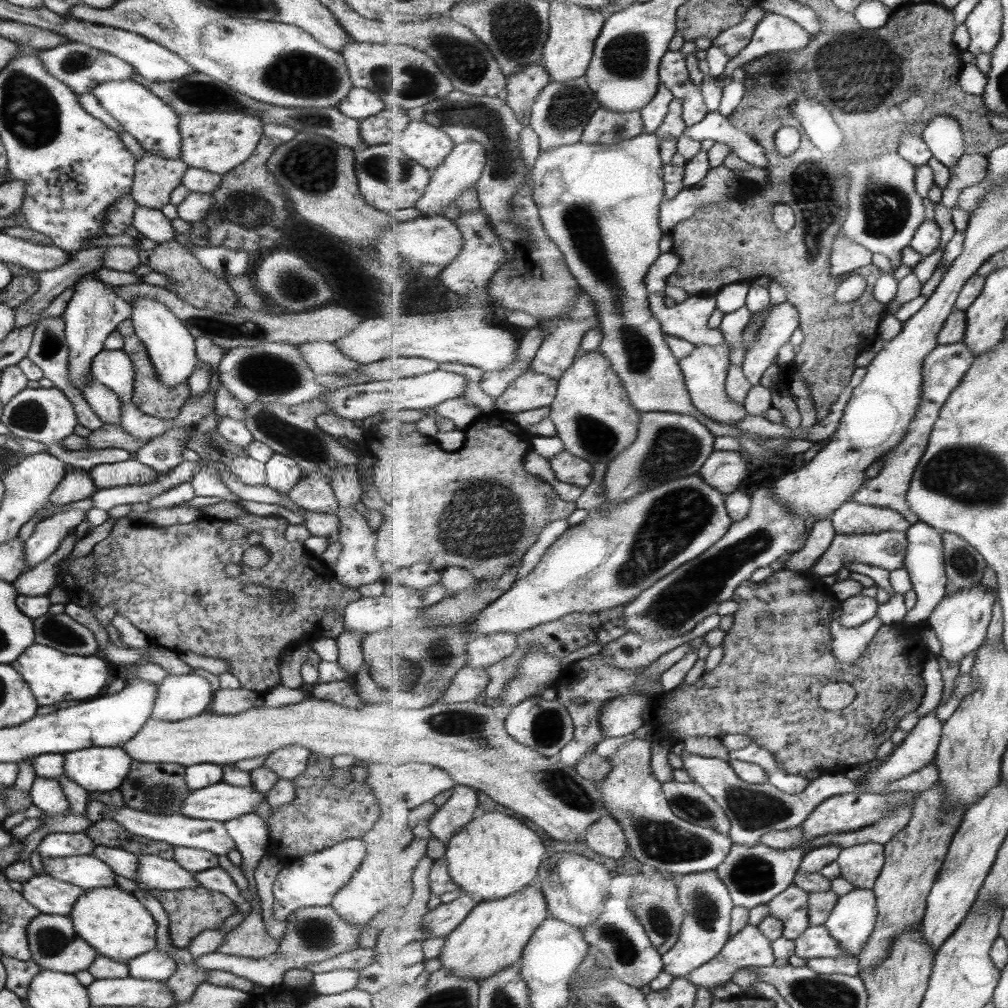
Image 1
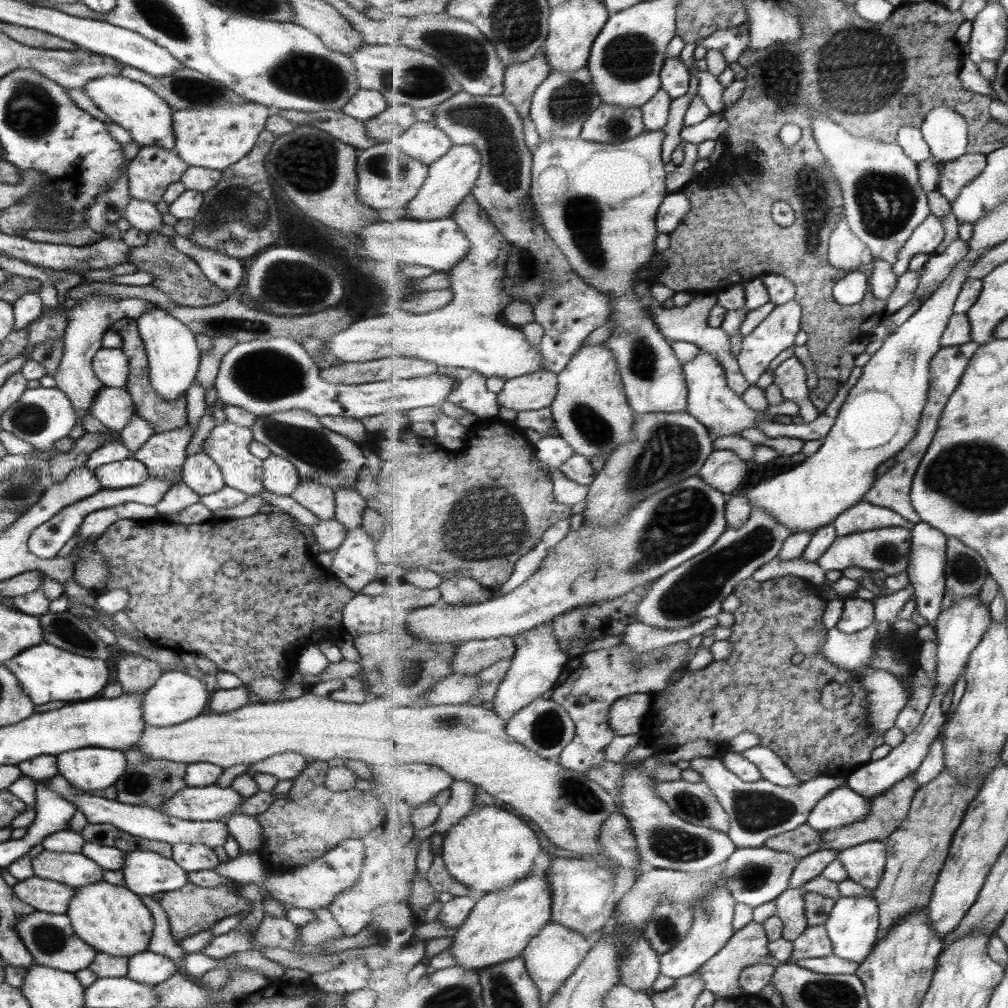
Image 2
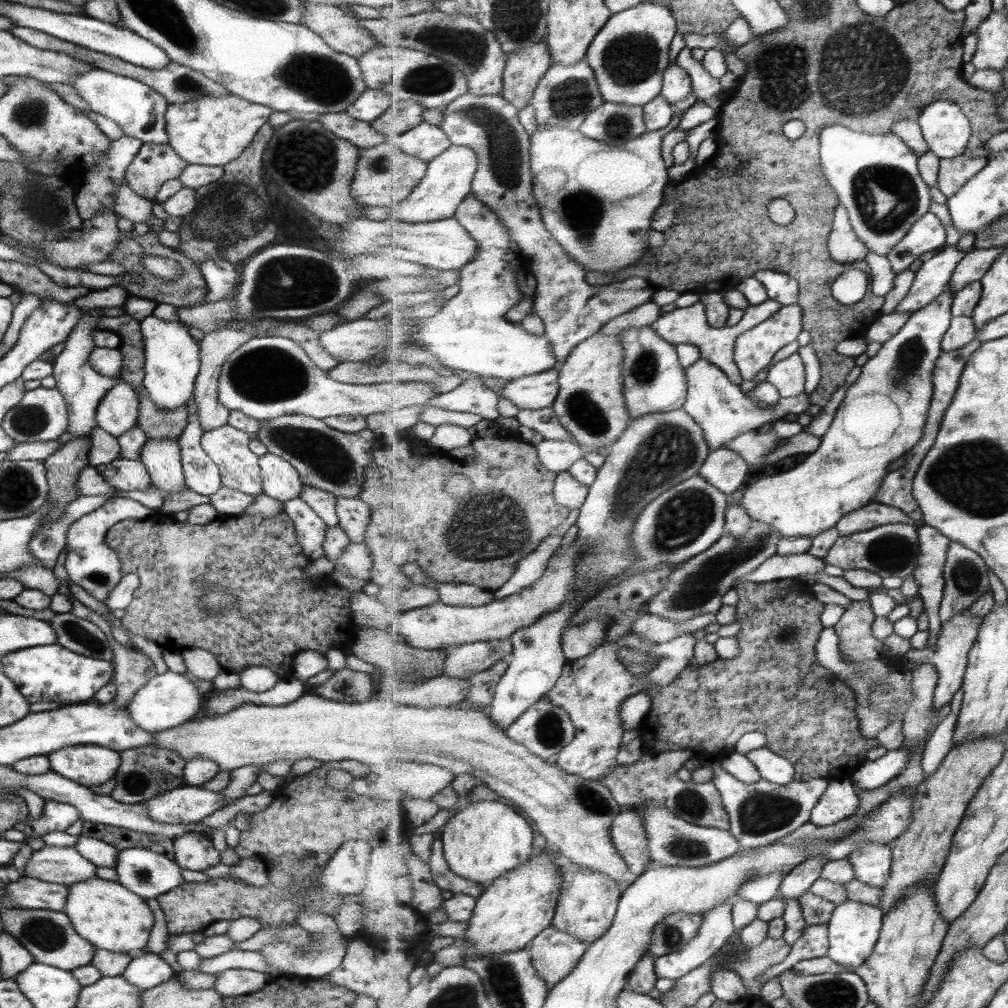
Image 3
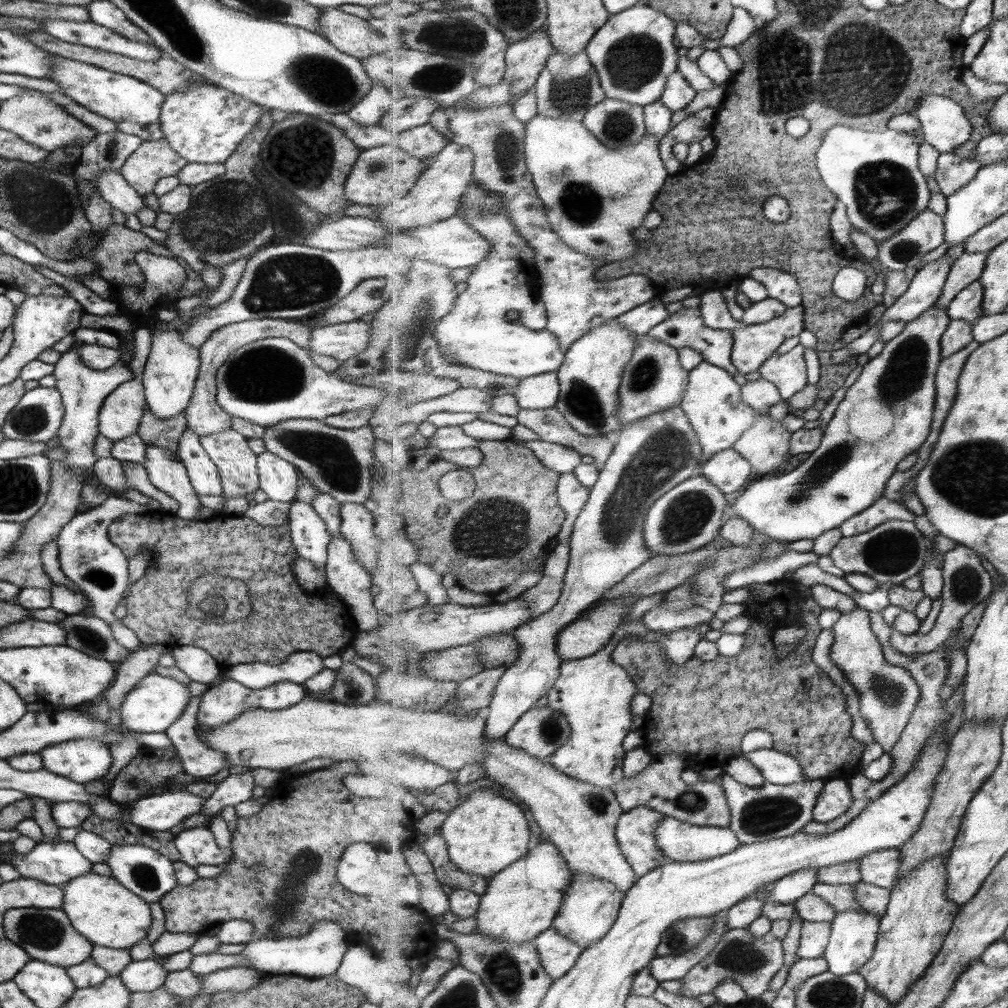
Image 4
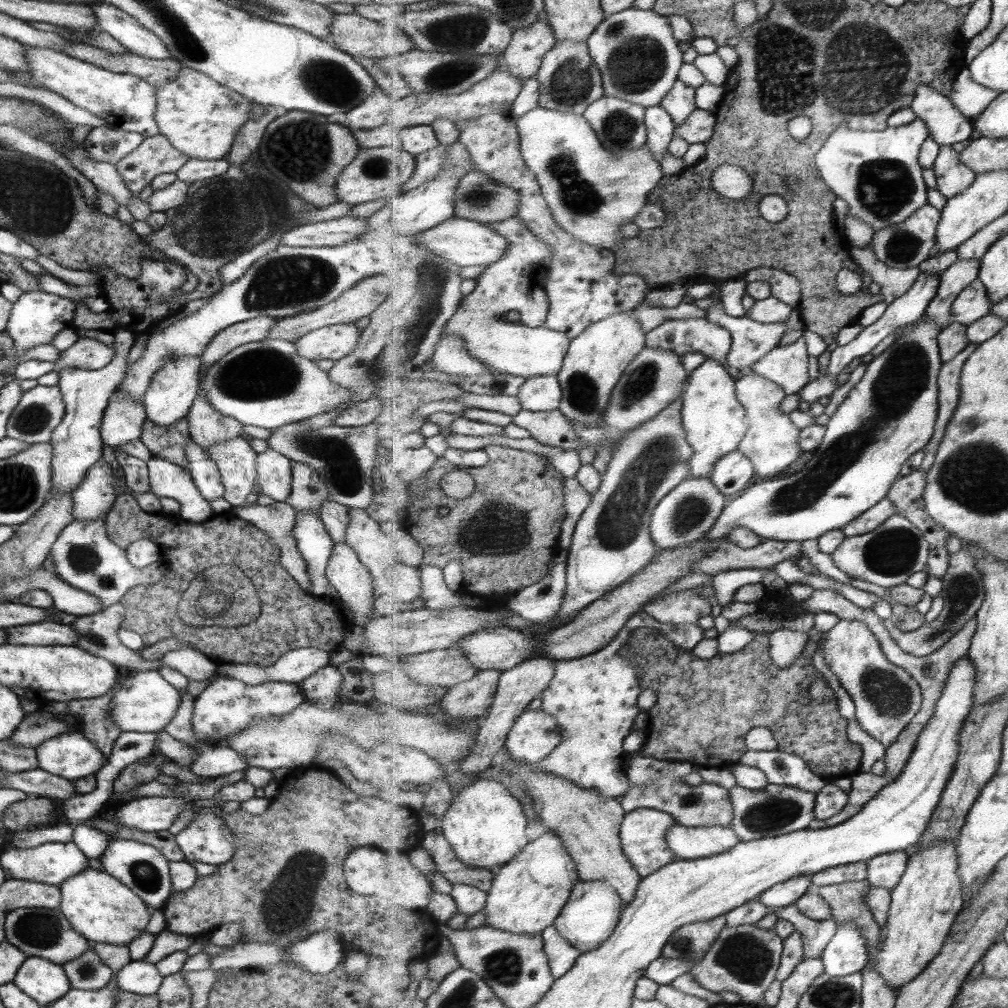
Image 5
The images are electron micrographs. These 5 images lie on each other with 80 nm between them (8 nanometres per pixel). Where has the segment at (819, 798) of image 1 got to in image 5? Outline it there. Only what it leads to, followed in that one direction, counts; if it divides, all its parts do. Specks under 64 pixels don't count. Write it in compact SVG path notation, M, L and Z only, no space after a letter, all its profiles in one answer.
M773 783L761 790L749 790L744 786L735 785L729 791L735 809L735 818L730 827L735 829L742 841L749 842L807 829L816 820L814 808L817 792Z

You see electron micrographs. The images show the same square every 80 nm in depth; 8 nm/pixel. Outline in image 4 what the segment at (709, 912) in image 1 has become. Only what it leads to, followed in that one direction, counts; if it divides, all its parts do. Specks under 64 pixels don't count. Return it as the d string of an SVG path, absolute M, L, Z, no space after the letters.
M721 912L714 917L714 927L708 932L708 935L689 952L683 953L681 956L660 956L655 957L650 964L654 977L659 982L668 980L682 980L685 975L700 962L703 962L709 956L721 939L730 930L728 918L725 912Z

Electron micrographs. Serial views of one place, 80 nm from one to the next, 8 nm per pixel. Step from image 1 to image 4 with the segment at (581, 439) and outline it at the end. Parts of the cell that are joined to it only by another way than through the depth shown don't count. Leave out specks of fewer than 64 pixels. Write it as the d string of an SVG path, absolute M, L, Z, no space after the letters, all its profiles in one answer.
M610 319L582 336L567 351L566 359L558 370L560 397L556 407L577 432L585 436L610 436L613 430L622 428L623 424L618 419L619 389L637 341L639 335L635 331L631 332L616 319Z

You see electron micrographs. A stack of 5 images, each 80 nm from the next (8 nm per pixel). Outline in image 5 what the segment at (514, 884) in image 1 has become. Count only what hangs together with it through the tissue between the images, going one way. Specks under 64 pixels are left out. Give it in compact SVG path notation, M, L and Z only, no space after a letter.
M479 779L468 784L459 794L456 794L451 808L441 818L443 836L453 845L458 859L465 864L478 868L498 870L502 865L513 860L530 843L525 830L527 830L527 816L521 802L499 782L490 779Z

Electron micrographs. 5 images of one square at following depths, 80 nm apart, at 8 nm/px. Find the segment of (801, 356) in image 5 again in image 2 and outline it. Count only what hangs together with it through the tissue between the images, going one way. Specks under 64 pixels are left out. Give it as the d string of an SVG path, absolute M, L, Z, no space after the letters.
M792 356L782 361L773 371L772 383L781 388L783 398L800 406L800 416L809 424L820 417L820 410L813 404L808 385L808 370L800 358Z

